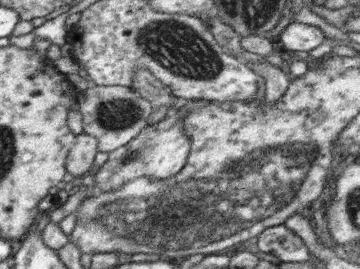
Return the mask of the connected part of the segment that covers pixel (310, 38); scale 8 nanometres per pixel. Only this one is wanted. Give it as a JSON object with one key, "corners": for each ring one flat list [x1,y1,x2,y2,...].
{"corners":[[294,20,279,35,285,50,308,51,319,47,326,39,321,28]]}

